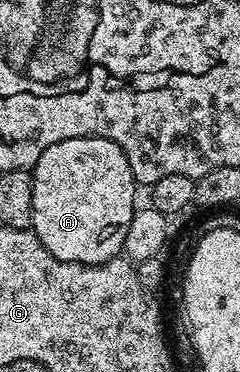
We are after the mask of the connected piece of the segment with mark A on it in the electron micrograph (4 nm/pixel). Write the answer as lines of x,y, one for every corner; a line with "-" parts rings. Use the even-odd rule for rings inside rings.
95,135
65,139
44,149
32,174
30,227
52,257
95,267
123,254
124,237
136,210
136,184
120,145

